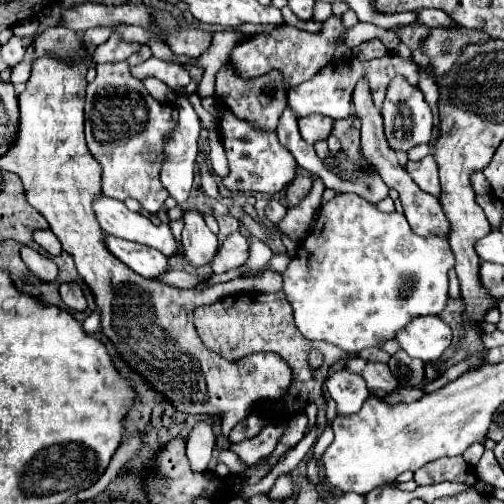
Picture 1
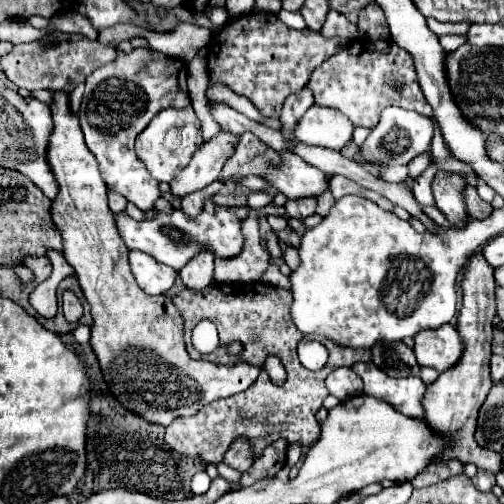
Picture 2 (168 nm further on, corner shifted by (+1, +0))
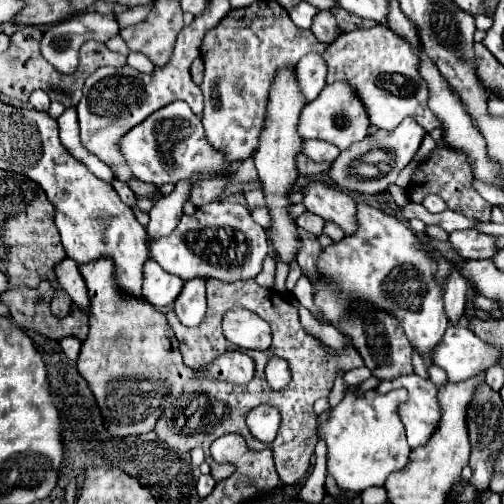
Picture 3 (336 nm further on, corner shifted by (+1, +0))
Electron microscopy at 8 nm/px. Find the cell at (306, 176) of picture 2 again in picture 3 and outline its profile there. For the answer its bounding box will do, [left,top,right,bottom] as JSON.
[302,178,356,234]

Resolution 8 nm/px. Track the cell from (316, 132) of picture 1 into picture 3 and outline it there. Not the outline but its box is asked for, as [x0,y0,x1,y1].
[298,84,368,150]

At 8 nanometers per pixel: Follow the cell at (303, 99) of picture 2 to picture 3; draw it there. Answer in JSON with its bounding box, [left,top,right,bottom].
[296,56,326,102]

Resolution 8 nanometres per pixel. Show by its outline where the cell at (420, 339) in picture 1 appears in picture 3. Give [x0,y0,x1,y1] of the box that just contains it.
[430,326,500,382]

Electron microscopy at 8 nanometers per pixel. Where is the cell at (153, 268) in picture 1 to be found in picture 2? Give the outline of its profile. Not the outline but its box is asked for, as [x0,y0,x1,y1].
[130,250,176,296]

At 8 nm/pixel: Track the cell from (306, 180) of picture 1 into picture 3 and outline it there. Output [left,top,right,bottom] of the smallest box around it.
[296,212,324,234]

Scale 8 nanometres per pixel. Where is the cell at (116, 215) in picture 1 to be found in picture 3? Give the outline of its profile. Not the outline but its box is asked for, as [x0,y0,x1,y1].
[148,202,268,282]

